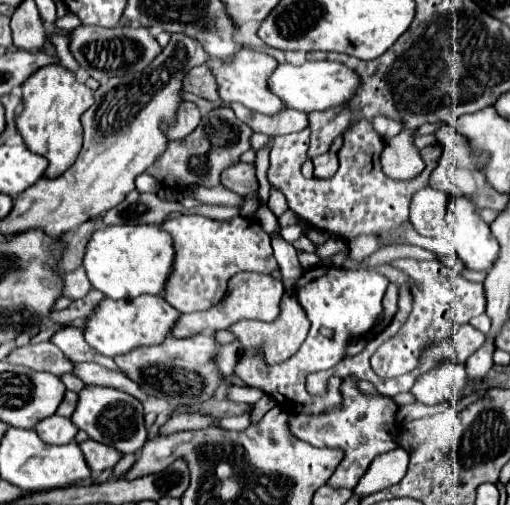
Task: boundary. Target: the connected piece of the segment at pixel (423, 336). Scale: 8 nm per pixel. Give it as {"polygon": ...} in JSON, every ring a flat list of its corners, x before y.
{"polygon":[[397,258,389,264,407,274,411,284,411,294,413,294,413,310,407,322,403,324,403,328,385,344,381,344,377,352,371,356,371,368,381,378,395,378,415,370,419,366,421,354,429,346,443,342,451,334,453,324,469,323,471,318,485,312,483,284,469,282,457,274,451,276,451,270,445,264,413,260,413,258]]}

